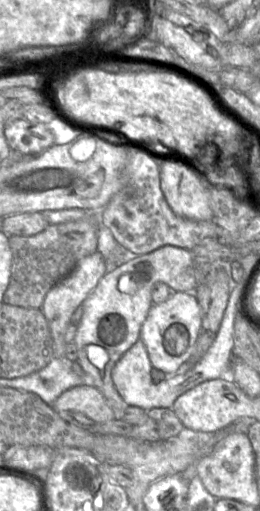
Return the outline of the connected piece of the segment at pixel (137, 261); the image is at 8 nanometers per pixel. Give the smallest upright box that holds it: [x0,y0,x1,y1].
[73,246,198,419]

